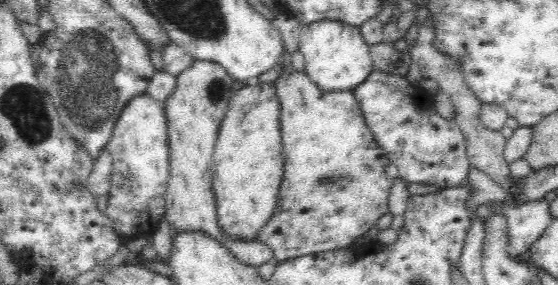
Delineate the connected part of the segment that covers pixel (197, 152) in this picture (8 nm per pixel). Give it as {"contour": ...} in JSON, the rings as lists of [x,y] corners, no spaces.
{"contour":[[[195,60],[176,76],[176,88],[163,101],[170,151],[170,178],[167,184],[165,212],[168,223],[178,232],[202,231],[218,239],[238,261],[260,267],[274,259],[274,251],[256,240],[231,240],[222,233],[216,218],[216,200],[212,191],[211,162],[216,136],[236,89],[228,71],[209,60]]]}

